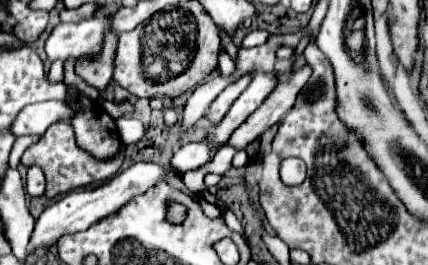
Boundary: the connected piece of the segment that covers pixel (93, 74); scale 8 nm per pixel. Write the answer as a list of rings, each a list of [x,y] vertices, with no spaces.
[[[107,33],[107,43],[103,47],[103,55],[95,63],[77,63],[75,73],[83,77],[89,85],[97,89],[105,89],[107,83],[111,81],[111,59],[115,55],[115,43],[117,35]]]

